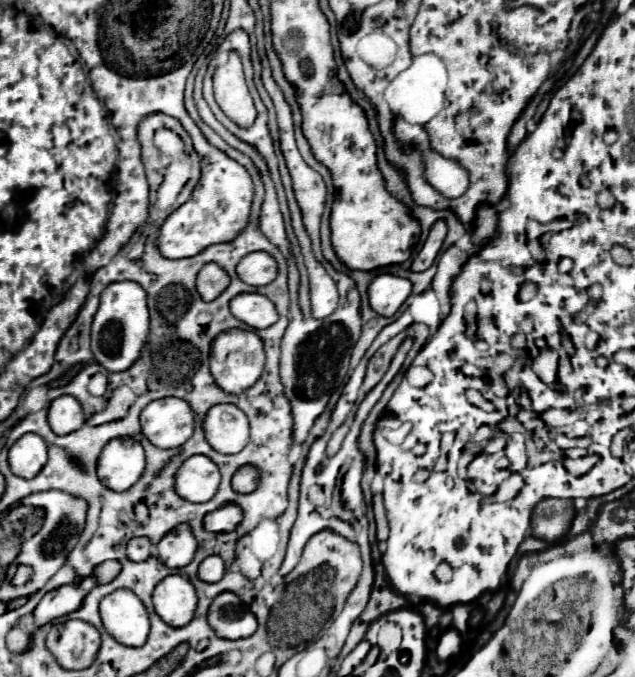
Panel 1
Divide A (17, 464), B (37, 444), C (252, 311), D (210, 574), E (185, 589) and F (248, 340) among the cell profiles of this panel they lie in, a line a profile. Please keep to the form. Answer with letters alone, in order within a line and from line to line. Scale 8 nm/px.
A B
C
D
E
F

